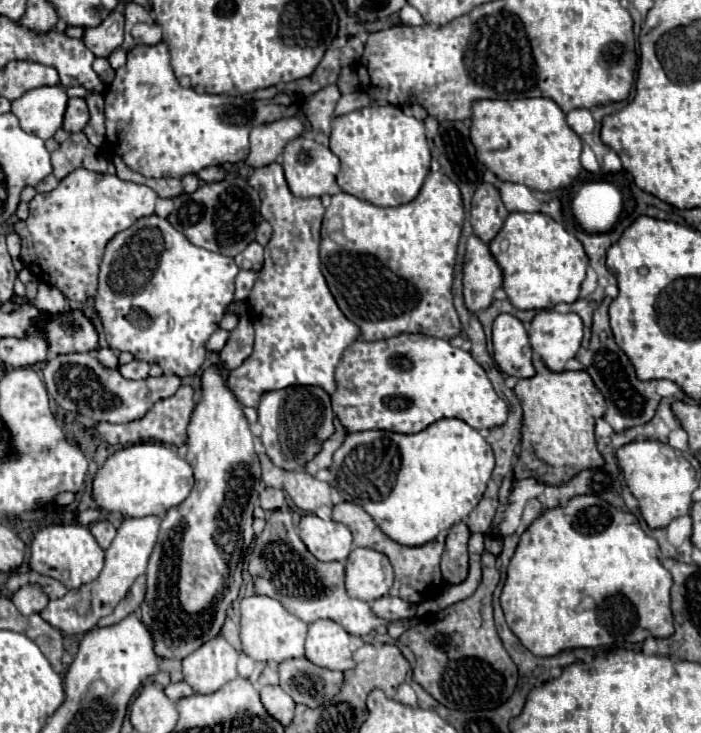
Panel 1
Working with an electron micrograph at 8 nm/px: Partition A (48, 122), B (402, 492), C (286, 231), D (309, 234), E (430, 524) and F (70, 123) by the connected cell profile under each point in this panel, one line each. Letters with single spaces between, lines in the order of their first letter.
A
B E
C D
F

